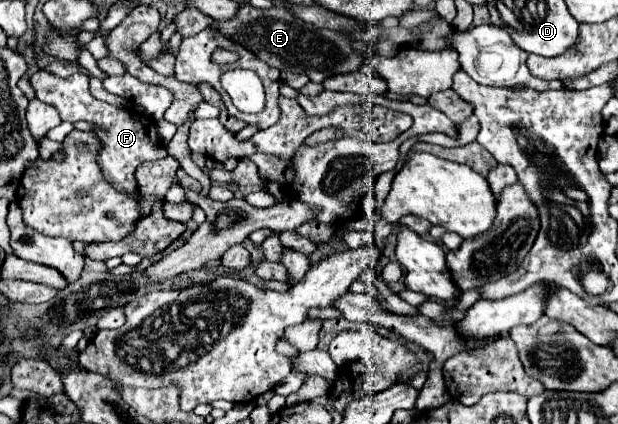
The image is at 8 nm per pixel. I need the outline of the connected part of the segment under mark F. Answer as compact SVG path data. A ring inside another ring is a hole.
M39 70L29 78L31 86L37 92L37 98L43 100L45 104L51 104L59 110L61 120L69 120L69 122L77 122L77 120L87 120L93 122L97 128L101 128L105 134L97 134L103 142L101 154L99 158L99 166L105 174L105 180L113 186L113 188L135 188L135 180L133 180L133 172L135 168L145 162L145 160L159 160L167 156L165 146L161 144L159 136L151 134L151 128L147 124L153 124L149 118L145 118L143 114L137 112L129 112L123 108L115 108L107 102L101 102L97 98L91 96L89 92L89 76L85 74L73 74L69 78L59 78L53 72L47 70ZM127 178L127 182L131 182L129 186L119 186L119 180Z

